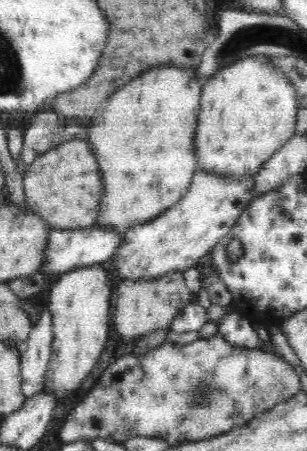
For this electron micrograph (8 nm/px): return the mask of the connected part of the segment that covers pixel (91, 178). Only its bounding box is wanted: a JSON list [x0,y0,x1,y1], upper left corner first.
[22,138,102,231]

